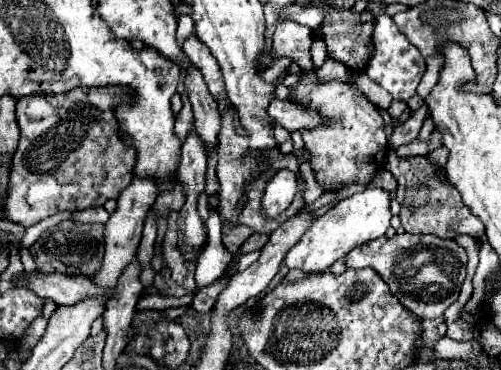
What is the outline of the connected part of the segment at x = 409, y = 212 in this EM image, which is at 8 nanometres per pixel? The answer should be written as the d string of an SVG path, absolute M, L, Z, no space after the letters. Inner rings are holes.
M395 151L387 153L385 169L393 173L393 177L399 179L397 187L397 201L401 203L401 225L407 233L433 233L441 239L453 239L459 233L467 233L475 239L479 239L485 231L485 225L467 209L461 201L461 193L451 183L441 183L435 177L435 167L429 163L427 157L403 157L399 159Z

